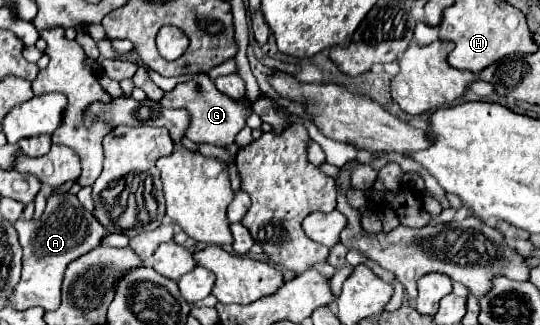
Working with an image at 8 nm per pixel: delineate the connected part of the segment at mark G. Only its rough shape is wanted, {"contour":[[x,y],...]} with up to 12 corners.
{"contour":[[207,74],[177,84],[163,108],[185,108],[191,142],[227,146],[251,106]]}

